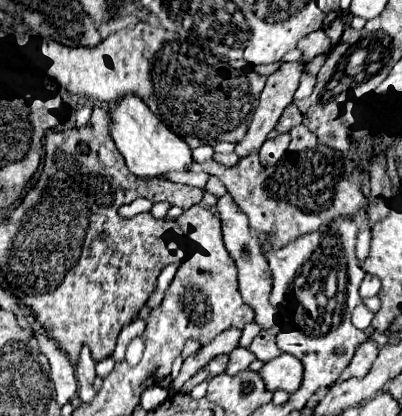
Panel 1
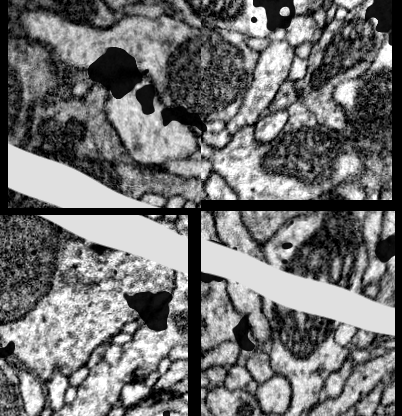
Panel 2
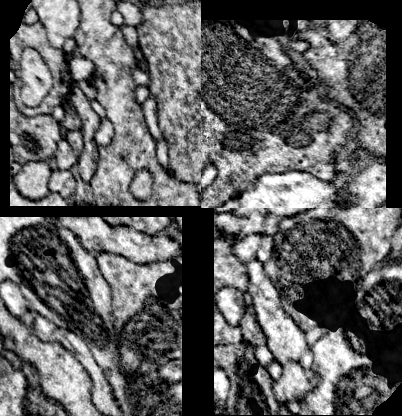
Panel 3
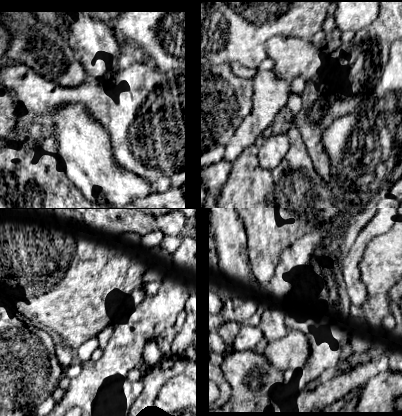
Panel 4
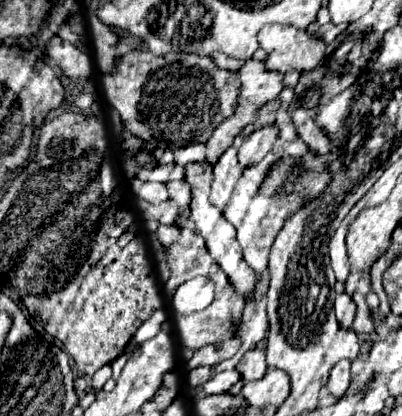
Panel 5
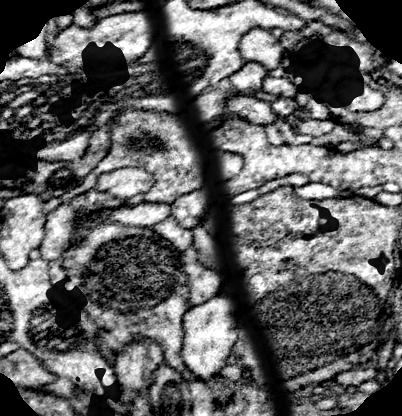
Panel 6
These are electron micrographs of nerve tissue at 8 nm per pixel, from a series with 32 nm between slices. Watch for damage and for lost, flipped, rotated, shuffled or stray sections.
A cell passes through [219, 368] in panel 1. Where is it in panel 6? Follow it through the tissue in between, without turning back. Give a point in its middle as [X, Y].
[284, 106]

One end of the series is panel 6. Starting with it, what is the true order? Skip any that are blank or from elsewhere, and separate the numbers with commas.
6, 5, 4, 3, 2, 1

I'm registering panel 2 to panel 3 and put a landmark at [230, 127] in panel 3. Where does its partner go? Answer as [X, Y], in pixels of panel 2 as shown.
[61, 239]

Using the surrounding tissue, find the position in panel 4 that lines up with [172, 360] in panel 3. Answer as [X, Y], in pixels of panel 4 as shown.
[314, 166]

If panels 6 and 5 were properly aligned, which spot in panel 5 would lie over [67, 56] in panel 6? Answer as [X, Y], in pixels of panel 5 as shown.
[396, 187]

